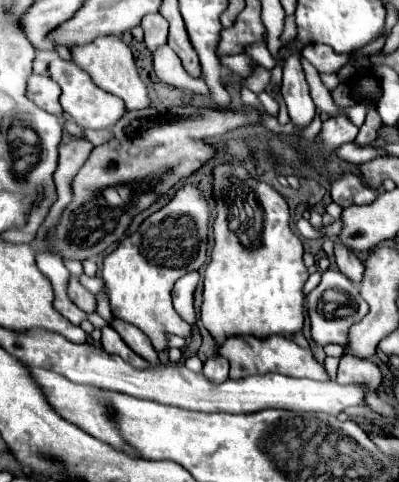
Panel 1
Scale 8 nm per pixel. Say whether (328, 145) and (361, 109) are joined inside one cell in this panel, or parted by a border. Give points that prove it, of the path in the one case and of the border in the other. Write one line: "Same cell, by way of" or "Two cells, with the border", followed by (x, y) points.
Two cells, with the border (343, 111), (350, 118), (350, 121), (352, 121), (352, 123), (354, 123), (354, 125), (357, 125), (360, 129)

